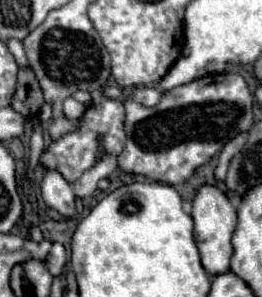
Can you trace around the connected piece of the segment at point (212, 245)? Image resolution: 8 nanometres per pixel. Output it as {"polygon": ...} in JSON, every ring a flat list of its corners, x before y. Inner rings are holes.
{"polygon":[[201,185,193,197,191,217,195,221,195,243,201,253,201,263,209,275,219,275,229,269,229,259,233,253,231,235,237,225,237,211,227,199,227,195,217,185]]}

